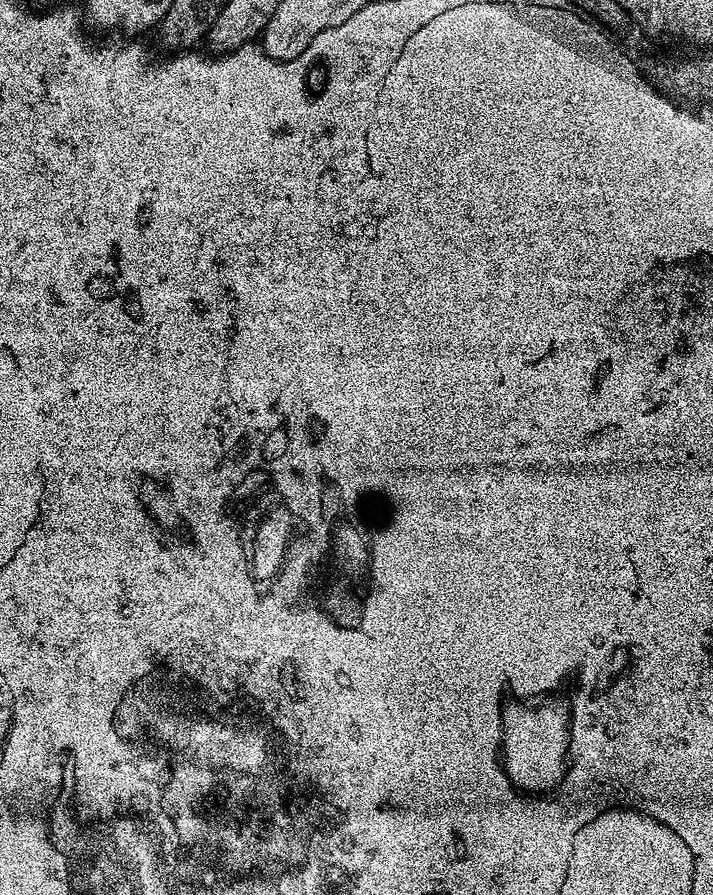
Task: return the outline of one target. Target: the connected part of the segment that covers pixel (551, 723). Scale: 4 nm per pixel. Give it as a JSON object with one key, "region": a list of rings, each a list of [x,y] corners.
{"region":[[[508,708],[508,765],[504,772],[512,772],[520,780],[519,791],[525,794],[544,794],[555,789],[564,779],[568,759],[568,730],[570,720],[565,713],[532,712],[532,708]]]}

